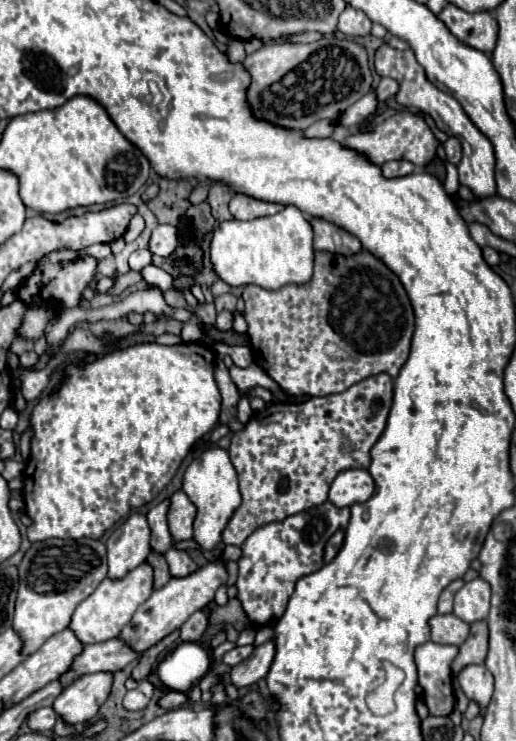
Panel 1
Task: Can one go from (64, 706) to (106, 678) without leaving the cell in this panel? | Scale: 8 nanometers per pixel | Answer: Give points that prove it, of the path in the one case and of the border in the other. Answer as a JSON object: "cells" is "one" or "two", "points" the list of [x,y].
{"cells":"one","points":[[90,696]]}

